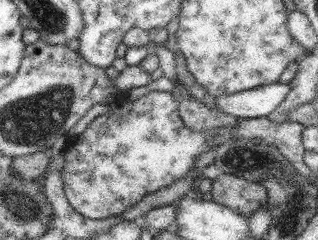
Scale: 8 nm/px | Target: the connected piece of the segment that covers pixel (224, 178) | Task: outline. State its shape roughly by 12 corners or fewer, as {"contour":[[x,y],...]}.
{"contour":[[220,173],[212,201],[243,217],[267,204],[259,184]]}

